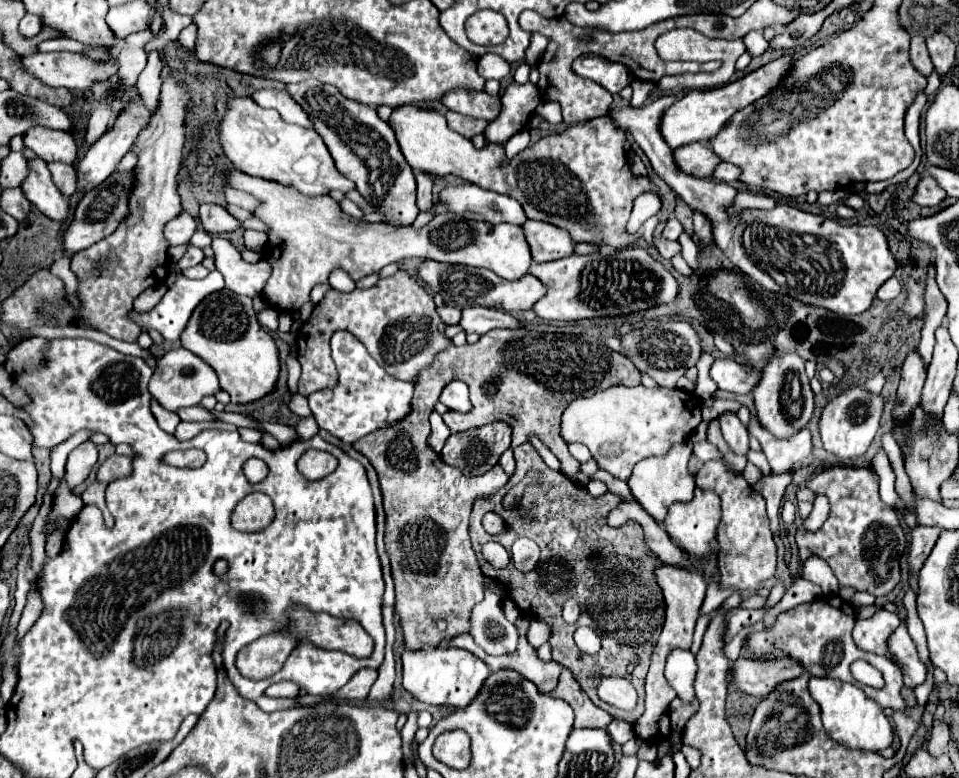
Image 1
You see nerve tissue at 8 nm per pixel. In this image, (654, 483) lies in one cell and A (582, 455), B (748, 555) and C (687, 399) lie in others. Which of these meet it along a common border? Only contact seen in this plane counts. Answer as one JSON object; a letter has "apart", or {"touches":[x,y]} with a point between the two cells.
{"A":"apart","B":{"touches":[694,480]},"C":{"touches":[654,456]}}

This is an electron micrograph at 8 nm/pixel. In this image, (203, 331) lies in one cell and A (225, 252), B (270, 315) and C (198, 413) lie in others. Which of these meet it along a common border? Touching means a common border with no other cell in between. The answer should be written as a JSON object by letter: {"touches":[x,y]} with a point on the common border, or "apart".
{"A":{"touches":[237,292]},"B":{"touches":[258,321]},"C":"apart"}

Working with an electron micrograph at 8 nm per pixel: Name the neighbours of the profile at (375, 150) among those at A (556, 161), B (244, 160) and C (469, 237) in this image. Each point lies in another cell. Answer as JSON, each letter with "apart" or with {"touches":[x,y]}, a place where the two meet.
{"A":{"touches":[399,147]},"B":{"touches":[333,158]},"C":{"touches":[395,227]}}

